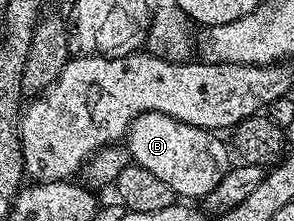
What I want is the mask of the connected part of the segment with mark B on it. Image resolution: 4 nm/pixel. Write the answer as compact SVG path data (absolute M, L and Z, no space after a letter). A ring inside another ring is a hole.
M149 112L141 113L129 126L125 146L134 165L163 180L174 195L199 200L210 194L231 169L230 149L220 138L214 131L183 124L165 113Z

